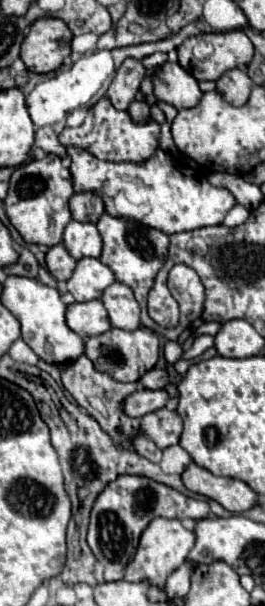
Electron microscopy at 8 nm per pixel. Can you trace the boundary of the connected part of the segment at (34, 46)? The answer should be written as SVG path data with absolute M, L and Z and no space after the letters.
M42 17L22 41L20 59L32 73L52 73L70 55L72 33L62 19Z

